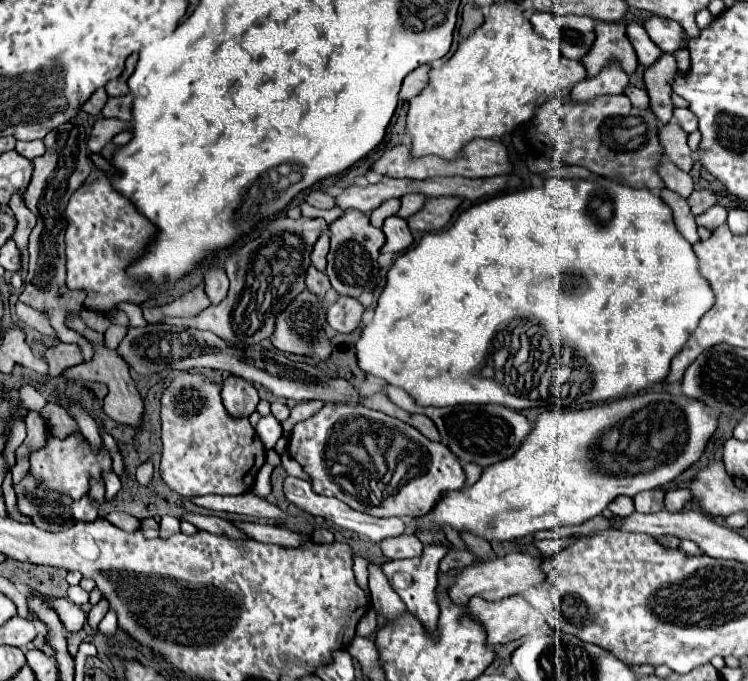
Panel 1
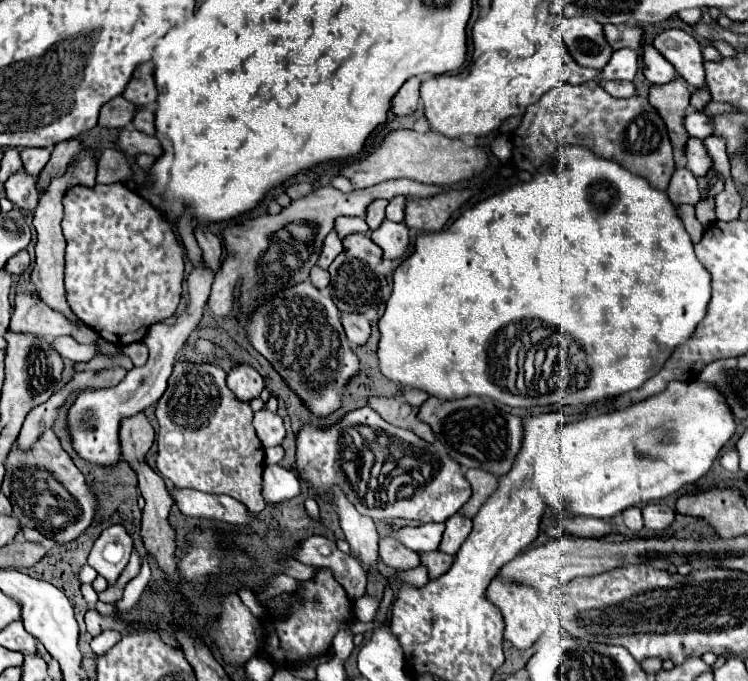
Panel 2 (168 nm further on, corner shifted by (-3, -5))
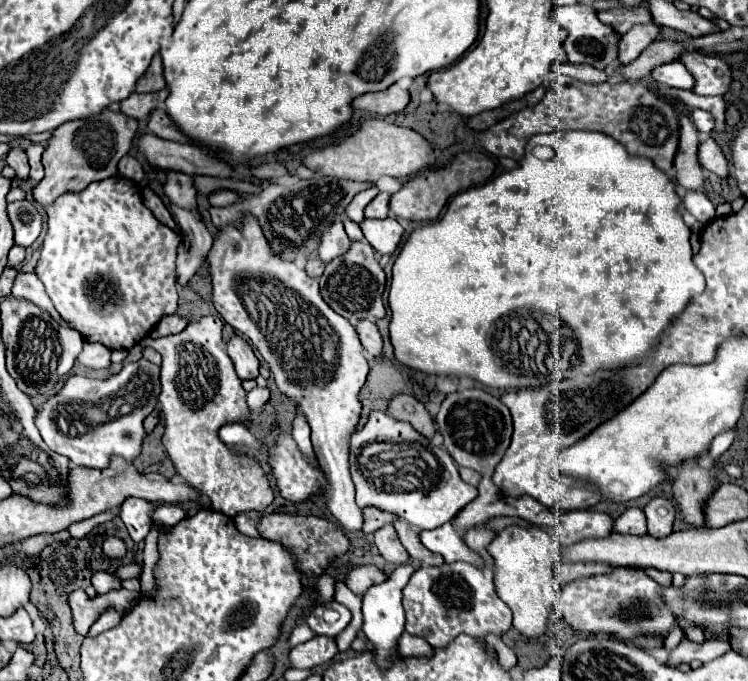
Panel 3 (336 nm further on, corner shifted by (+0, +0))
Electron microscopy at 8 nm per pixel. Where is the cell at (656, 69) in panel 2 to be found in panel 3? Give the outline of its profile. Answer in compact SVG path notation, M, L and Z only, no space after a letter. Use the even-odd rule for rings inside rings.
M668 62L668 64L660 64L660 68L654 68L650 74L656 82L672 86L672 88L684 88L684 90L692 90L694 78L692 74L686 70L686 66L682 62Z

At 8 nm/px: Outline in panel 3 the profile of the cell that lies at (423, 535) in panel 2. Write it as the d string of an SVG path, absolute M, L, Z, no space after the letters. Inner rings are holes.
M442 524L434 530L418 530L418 538L424 544L424 548L442 554L448 564L456 560L468 560L470 564L480 564L480 558L464 544L462 536L464 532L458 532L450 524Z

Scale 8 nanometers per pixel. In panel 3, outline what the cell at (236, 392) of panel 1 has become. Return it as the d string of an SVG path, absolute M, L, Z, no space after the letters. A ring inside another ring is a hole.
M234 336L228 342L228 356L232 358L234 370L240 380L256 380L258 378L260 362L254 356L254 352L246 340L242 340L240 336Z

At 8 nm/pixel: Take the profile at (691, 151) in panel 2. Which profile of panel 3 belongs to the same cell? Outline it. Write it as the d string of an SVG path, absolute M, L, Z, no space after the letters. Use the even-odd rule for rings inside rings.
M708 136L706 140L700 142L698 146L698 162L702 168L718 174L720 178L728 176L728 162L720 150L720 146L714 142L712 136Z

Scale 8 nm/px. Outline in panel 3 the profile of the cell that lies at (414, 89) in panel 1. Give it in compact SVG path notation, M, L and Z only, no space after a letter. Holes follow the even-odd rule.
M392 84L382 92L362 94L354 100L354 108L374 112L374 114L394 114L402 112L410 102L410 92L400 88L400 84Z

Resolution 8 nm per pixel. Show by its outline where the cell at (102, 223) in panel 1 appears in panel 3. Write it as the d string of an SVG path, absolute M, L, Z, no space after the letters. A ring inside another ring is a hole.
M124 176L92 182L82 192L66 192L46 208L48 232L40 248L36 276L44 282L46 294L56 310L88 342L100 342L110 350L130 350L164 318L176 312L176 256L182 236L158 222L142 204L138 184Z

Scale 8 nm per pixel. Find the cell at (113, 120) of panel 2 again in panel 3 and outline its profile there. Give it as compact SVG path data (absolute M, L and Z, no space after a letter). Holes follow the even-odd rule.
M168 90L156 92L156 94L130 94L126 100L120 102L120 112L128 118L136 118L136 120L146 120L148 112L152 112L158 102L162 104L164 98L168 96Z

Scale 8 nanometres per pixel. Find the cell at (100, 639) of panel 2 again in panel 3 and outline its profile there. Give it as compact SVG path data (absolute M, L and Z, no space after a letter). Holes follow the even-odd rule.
M106 610L106 612L92 624L92 628L90 628L90 632L88 632L88 638L96 638L98 634L102 634L102 632L118 626L118 624L120 624L120 618L122 618L122 616L120 616L118 612Z

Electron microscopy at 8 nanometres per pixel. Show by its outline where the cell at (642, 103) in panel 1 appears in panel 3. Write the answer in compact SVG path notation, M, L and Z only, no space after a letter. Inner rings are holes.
M558 64L554 68L554 72L576 78L580 82L590 82L590 84L600 84L600 82L608 82L608 74L604 70L592 68L588 64Z

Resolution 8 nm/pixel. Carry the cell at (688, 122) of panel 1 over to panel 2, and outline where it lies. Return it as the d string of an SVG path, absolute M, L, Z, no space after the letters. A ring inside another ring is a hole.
M689 111L687 119L685 119L685 127L689 131L691 137L699 137L705 139L709 135L713 135L713 125L711 125L711 117L701 113L701 111Z

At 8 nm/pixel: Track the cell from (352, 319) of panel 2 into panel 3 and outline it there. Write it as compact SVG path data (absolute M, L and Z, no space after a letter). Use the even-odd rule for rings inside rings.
M360 320L360 324L356 324L354 328L356 328L356 334L358 334L360 344L364 346L364 350L370 356L380 356L380 352L382 352L382 336L380 336L376 324L370 322L370 320Z

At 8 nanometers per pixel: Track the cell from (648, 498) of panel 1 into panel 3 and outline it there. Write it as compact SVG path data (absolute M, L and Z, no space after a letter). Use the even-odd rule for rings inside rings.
M652 498L646 504L644 514L648 518L648 534L668 536L668 532L672 532L676 506L668 498Z

